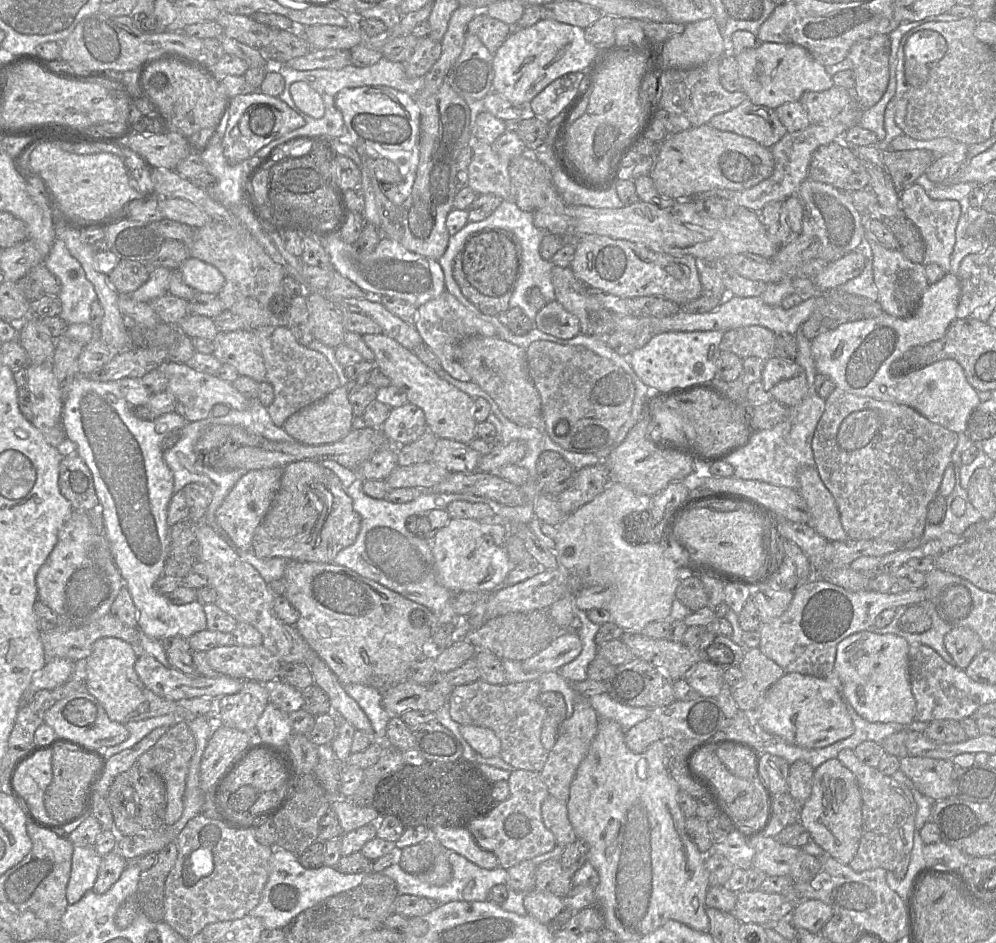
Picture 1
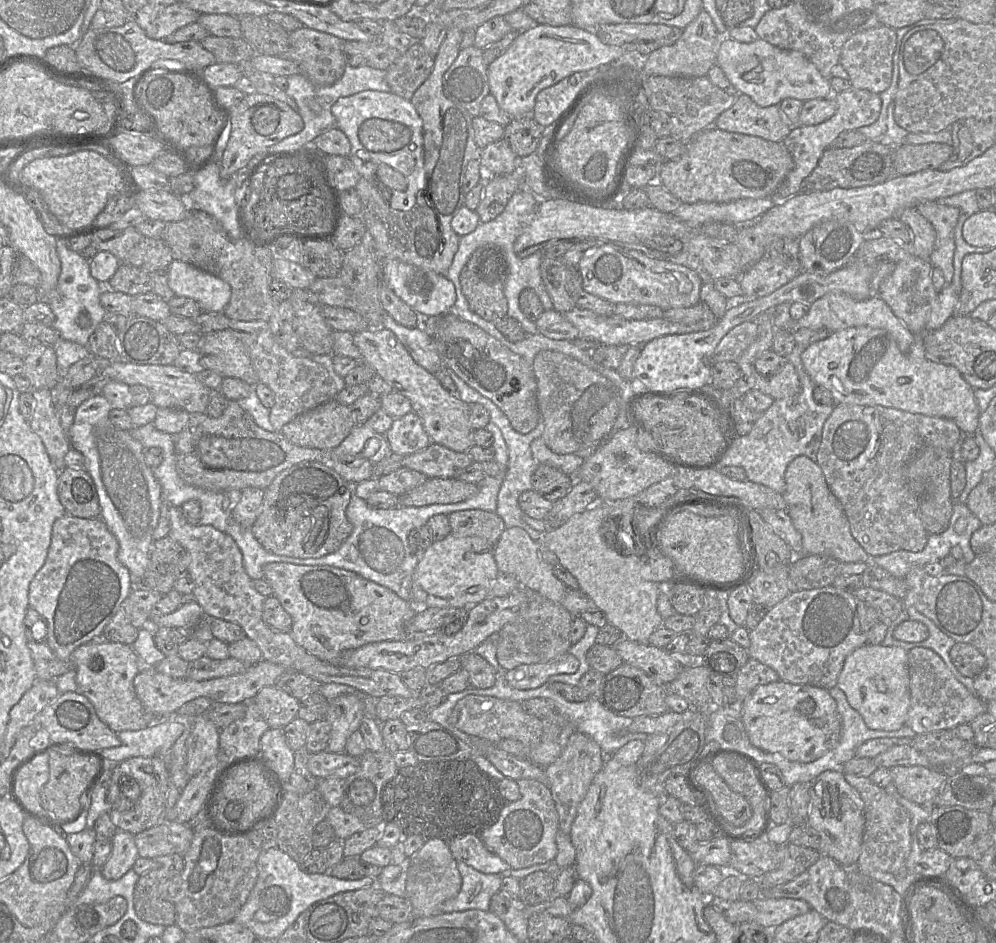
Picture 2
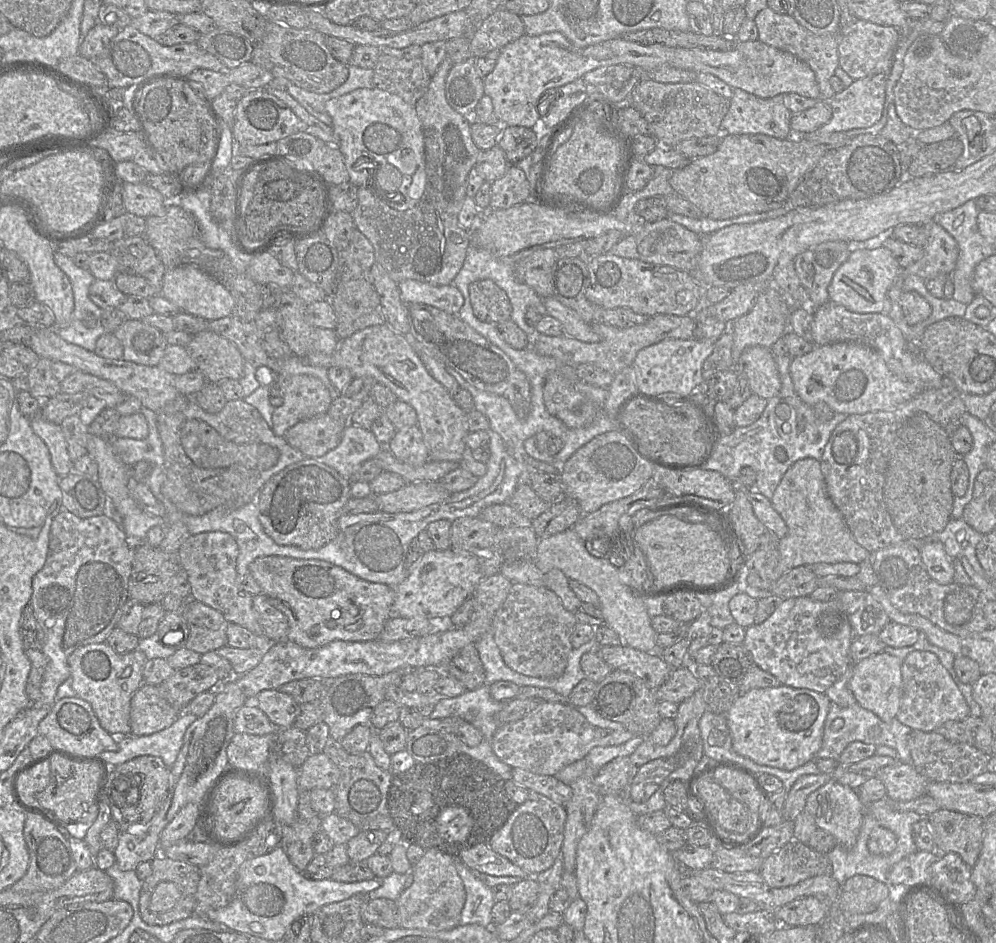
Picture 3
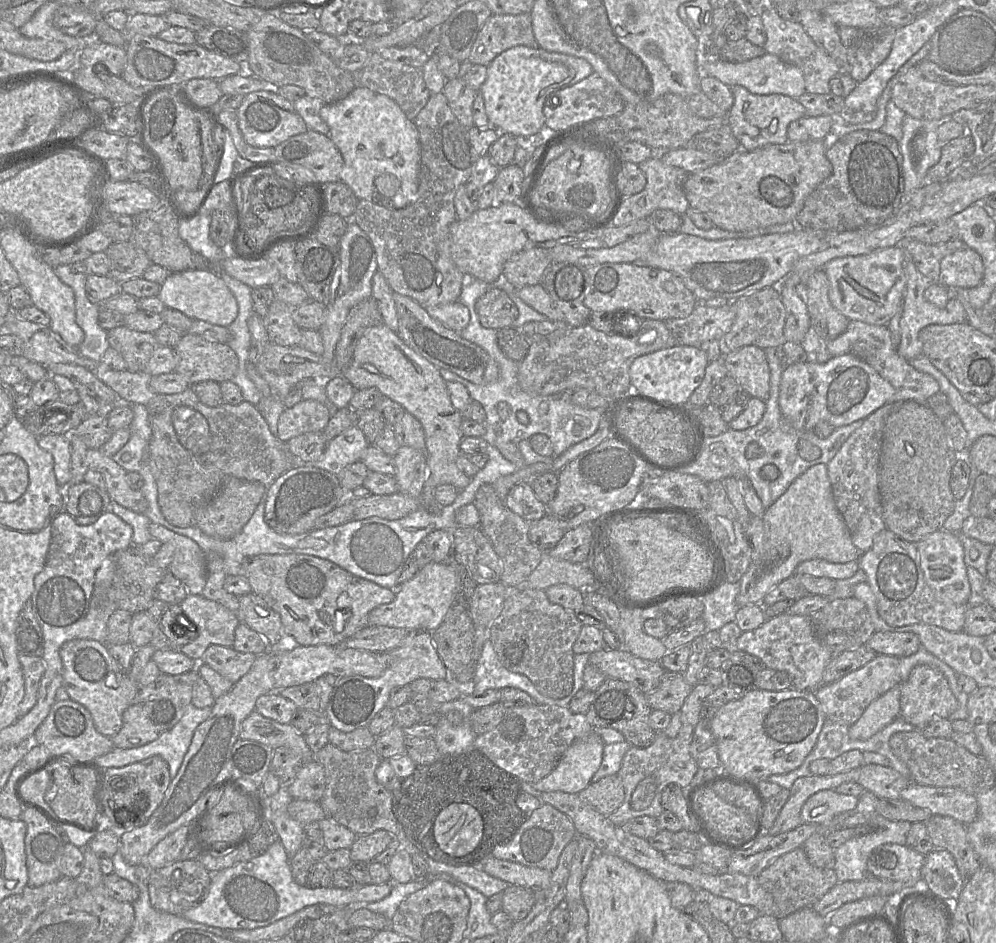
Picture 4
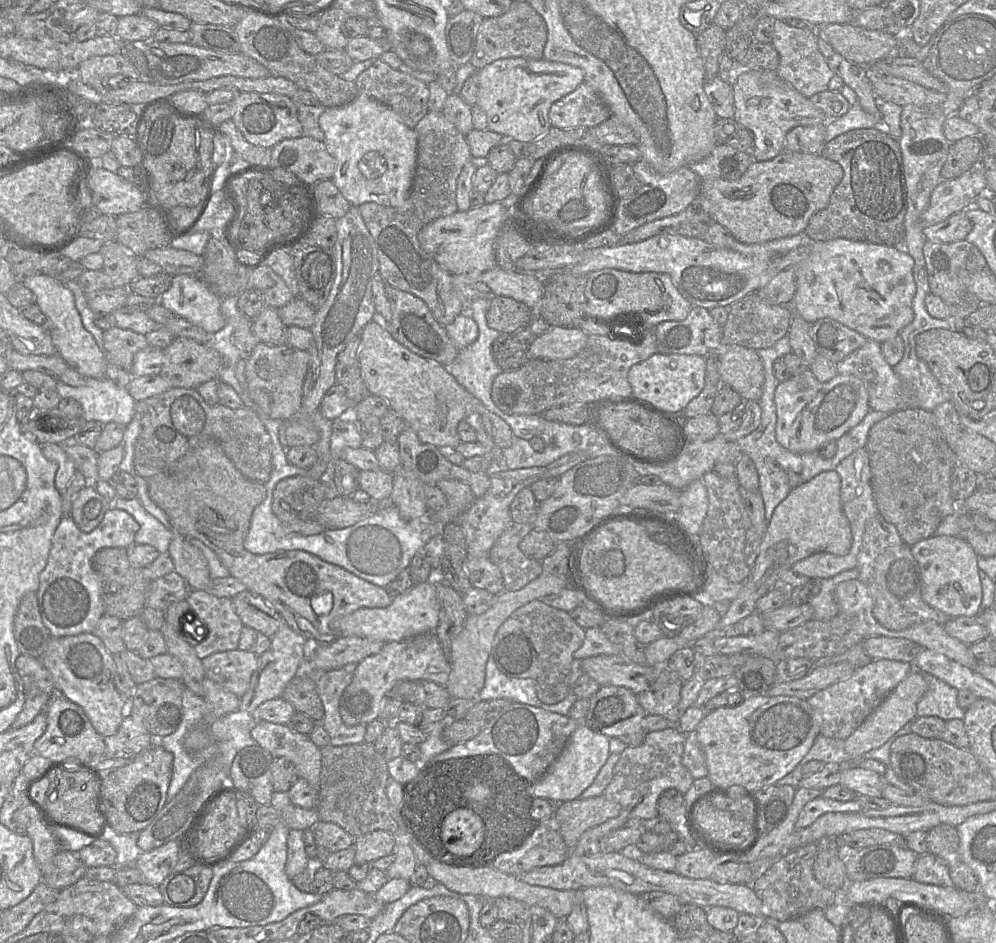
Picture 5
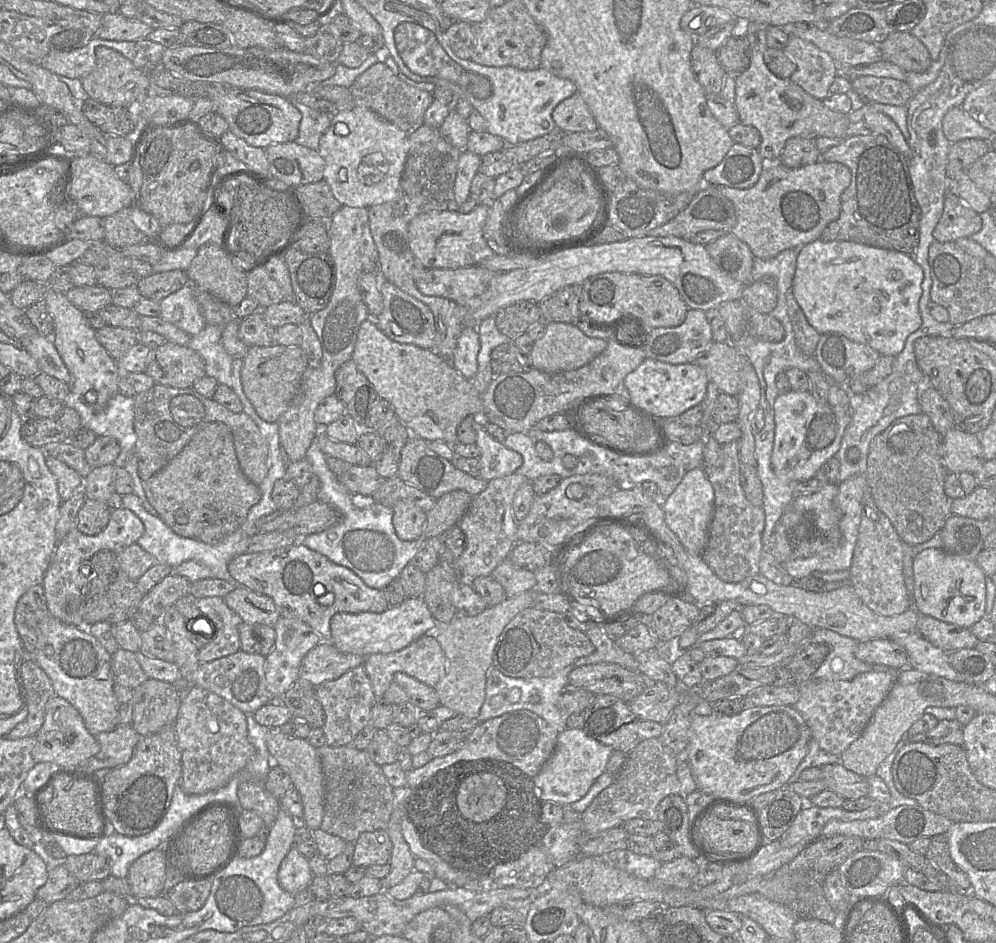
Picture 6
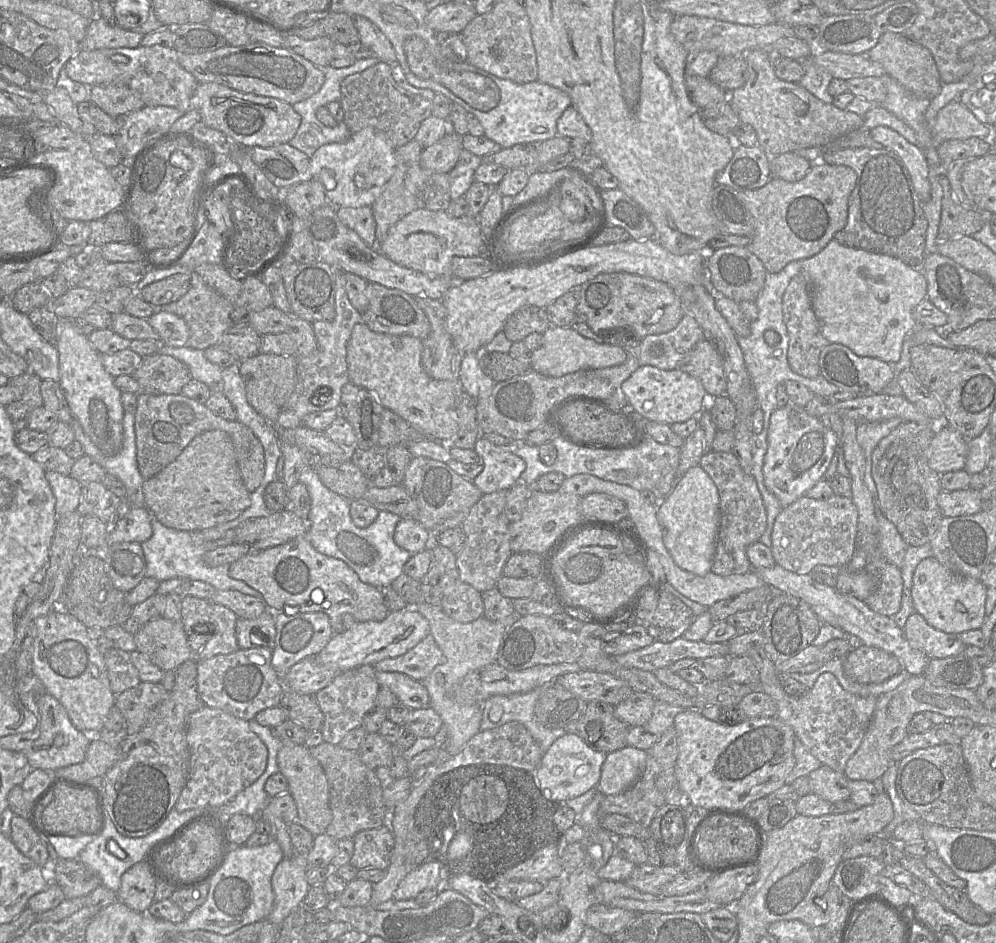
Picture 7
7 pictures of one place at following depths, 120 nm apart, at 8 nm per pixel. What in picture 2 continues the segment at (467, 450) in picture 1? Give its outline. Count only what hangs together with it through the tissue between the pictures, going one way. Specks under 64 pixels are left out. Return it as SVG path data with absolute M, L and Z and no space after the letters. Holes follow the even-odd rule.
M431 442L426 448L404 456L403 467L421 472L428 478L456 478L473 462L468 452L455 452Z

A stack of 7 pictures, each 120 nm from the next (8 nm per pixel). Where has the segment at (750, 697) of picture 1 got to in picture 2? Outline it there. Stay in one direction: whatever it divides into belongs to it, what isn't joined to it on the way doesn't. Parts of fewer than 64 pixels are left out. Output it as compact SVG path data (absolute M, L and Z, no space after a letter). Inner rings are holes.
M750 657L737 674L737 702L745 701L758 686L779 680L779 675L775 670Z

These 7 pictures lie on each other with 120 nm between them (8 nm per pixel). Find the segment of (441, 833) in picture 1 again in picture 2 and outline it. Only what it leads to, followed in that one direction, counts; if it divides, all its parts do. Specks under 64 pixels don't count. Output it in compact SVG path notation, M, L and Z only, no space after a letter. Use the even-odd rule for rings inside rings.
M473 834L451 840L448 845L457 861L462 861L479 872L499 874L507 869L512 869L508 863L491 852L481 838Z

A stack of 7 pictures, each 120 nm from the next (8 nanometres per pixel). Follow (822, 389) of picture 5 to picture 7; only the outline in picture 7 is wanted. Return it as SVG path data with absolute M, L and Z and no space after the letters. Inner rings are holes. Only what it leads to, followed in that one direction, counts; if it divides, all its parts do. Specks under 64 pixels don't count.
M789 402L773 411L767 443L763 461L764 483L780 505L787 507L823 478L838 447L838 437L819 418Z

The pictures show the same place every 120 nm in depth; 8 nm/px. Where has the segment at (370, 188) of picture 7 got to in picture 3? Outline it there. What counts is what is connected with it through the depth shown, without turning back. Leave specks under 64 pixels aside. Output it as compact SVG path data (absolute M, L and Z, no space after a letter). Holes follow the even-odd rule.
M359 88L329 100L325 107L339 138L349 182L366 187L395 210L405 211L415 206L426 187L424 136L415 106L379 88ZM379 165L393 165L401 173L402 183L397 190L383 192L371 180L371 173L373 177Z

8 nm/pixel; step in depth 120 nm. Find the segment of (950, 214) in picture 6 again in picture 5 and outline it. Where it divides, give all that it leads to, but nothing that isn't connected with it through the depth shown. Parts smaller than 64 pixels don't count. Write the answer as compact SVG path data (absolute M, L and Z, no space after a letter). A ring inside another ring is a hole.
M964 212L950 215L943 221L923 228L926 240L933 242L956 242L964 240L973 224Z

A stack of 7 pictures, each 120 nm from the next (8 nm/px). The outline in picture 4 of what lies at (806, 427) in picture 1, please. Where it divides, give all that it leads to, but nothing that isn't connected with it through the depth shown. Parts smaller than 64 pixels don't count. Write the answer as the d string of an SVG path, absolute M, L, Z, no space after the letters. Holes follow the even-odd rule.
M776 347L763 349L770 369L770 394L766 401L766 411L762 420L755 426L741 430L730 428L715 437L702 438L690 461L675 470L699 477L705 483L724 480L728 477L746 477L756 490L765 509L769 508L806 470L816 464L828 464L839 449L860 428L864 420L857 420L849 425L835 428L824 439L819 438L813 430L800 431L792 428L784 419L779 406L779 388L785 368L776 355ZM766 465L774 465L779 475L774 480L764 479L760 471Z

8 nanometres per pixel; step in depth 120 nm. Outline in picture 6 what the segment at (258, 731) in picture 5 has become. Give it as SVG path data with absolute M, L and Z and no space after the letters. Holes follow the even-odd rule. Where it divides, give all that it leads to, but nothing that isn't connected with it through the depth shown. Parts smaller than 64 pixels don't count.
M270 728L266 744L274 764L283 767L292 780L303 803L301 823L310 830L320 828L324 811L324 774L315 748L307 739L293 738L282 733L278 728Z

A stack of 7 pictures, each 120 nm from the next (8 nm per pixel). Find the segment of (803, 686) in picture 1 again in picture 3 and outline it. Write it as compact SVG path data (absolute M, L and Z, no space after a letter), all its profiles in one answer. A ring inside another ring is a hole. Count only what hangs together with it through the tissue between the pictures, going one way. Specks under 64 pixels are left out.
M785 685L742 692L725 714L733 750L759 765L787 771L803 766L821 748L831 705L825 693Z

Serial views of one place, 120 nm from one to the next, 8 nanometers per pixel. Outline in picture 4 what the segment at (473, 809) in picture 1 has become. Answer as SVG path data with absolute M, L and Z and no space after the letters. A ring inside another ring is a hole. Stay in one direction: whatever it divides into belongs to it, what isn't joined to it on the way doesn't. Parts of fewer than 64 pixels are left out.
M477 749L460 754L446 755L433 764L417 765L414 772L401 781L399 790L393 793L393 814L402 826L405 839L437 862L454 866L478 865L482 859L493 855L496 846L501 846L507 840L513 839L525 822L527 815L516 803L516 799L522 791L521 781L517 776L499 767ZM453 803L473 806L480 813L484 823L484 834L480 844L474 851L462 857L445 853L434 839L434 823L437 816L444 808Z

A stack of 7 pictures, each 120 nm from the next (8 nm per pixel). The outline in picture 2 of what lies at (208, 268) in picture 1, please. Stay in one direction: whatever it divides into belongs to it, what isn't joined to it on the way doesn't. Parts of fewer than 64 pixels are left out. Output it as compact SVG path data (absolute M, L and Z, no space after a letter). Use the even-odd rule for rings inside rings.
M173 260L167 272L175 296L194 300L204 312L223 312L230 301L229 284L189 263Z

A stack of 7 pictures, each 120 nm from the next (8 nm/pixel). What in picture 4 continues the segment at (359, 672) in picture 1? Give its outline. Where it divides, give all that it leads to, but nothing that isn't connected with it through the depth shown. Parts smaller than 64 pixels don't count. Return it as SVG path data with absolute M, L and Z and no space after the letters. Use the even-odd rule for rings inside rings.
M304 554L258 555L247 558L241 565L241 575L251 587L251 593L260 597L280 615L283 637L287 644L301 646L337 646L368 626L368 615L374 608L388 604L395 598L396 589L388 589L355 576L328 560Z

